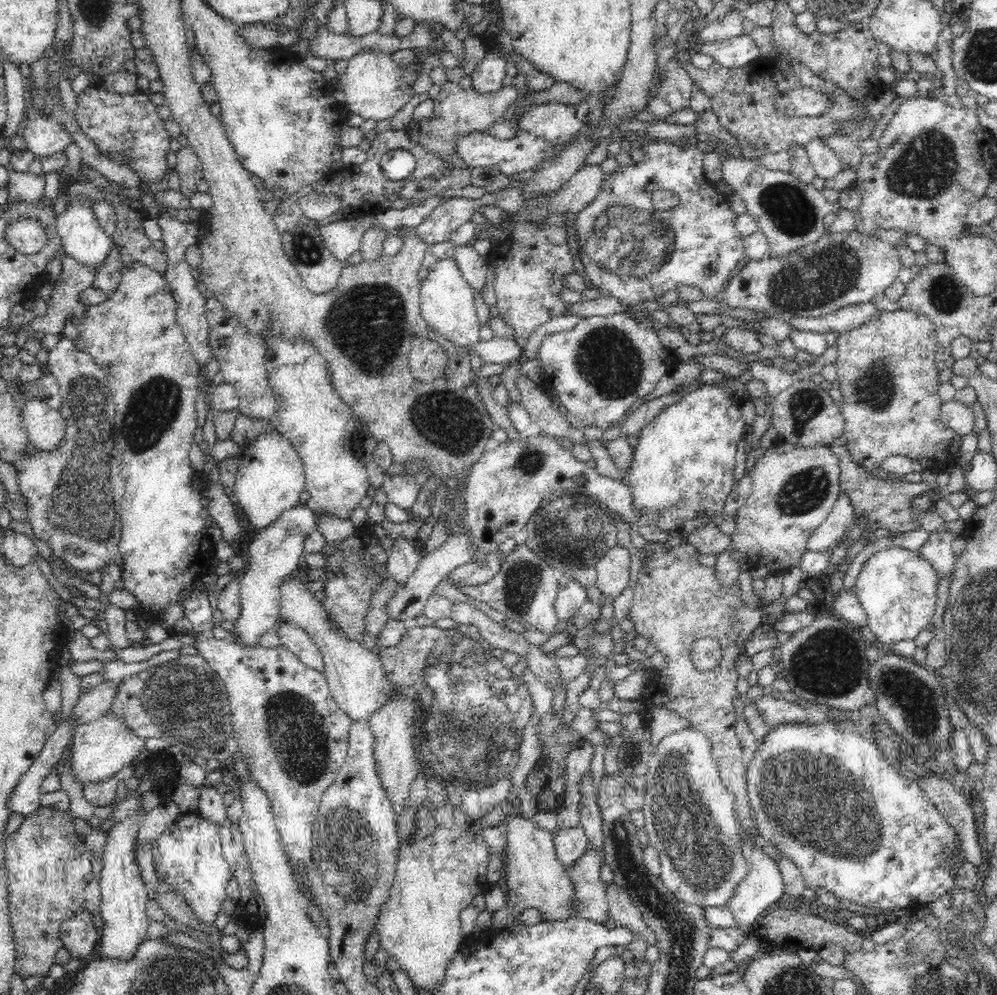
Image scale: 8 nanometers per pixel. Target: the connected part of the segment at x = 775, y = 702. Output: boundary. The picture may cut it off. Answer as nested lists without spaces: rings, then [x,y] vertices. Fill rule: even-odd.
[[[776,694],[762,696],[755,705],[769,731],[774,731],[774,728],[782,724],[810,724],[808,709],[802,708],[796,702],[786,701]]]

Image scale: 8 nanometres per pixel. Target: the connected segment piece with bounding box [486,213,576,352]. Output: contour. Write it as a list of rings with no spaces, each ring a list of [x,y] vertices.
[[[558,213],[552,215],[551,218],[555,221],[555,225],[551,226],[551,224],[548,224],[544,233],[535,231],[534,239],[528,237],[528,225],[524,222],[516,225],[517,228],[514,231],[510,231],[510,236],[494,246],[486,258],[488,265],[496,267],[496,279],[493,283],[497,299],[496,307],[499,309],[500,317],[514,329],[515,335],[513,339],[521,348],[521,352],[526,346],[530,334],[538,326],[542,326],[542,323],[569,312],[569,304],[560,298],[560,294],[564,288],[567,288],[566,283],[563,282],[563,277],[576,273],[573,262],[575,256],[570,254],[568,243],[568,228],[575,224],[576,213]]]

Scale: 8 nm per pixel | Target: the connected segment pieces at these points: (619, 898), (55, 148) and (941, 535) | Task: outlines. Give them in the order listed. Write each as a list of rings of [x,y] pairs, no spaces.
[[[612,882],[610,885],[606,885],[606,896],[609,916],[614,918],[618,926],[624,926],[635,932],[640,938],[647,940],[649,946],[654,945],[657,941],[656,935],[649,926],[644,924],[640,909],[632,902],[628,893]]]
[[[29,114],[25,119],[23,137],[26,148],[38,158],[56,154],[72,142],[70,133],[62,123],[45,114]]]
[[[965,521],[946,522],[946,530],[936,530],[929,533],[927,542],[920,547],[920,555],[932,563],[939,579],[952,573],[955,568],[955,554],[952,551],[952,541],[956,534],[962,534]]]

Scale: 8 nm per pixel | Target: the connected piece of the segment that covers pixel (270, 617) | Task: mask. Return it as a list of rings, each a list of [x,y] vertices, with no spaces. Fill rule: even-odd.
[[[300,504],[284,512],[272,524],[258,531],[248,546],[248,566],[238,574],[241,584],[240,618],[234,622],[236,643],[253,647],[259,644],[260,636],[276,626],[279,619],[279,584],[288,573],[303,567],[304,539],[316,530],[316,516],[306,505]]]

